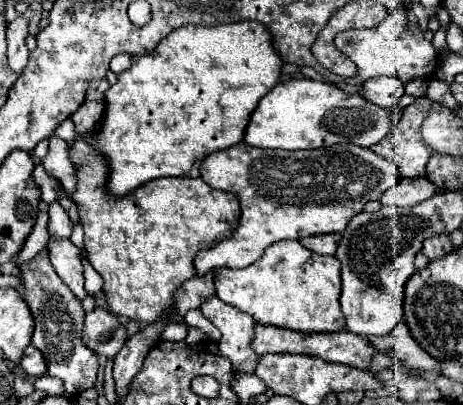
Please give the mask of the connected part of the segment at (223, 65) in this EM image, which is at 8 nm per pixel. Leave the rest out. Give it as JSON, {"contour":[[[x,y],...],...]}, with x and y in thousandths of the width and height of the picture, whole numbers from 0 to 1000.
{"contour":[[[516,52],[516,57],[490,57],[490,62],[469,62],[469,67],[438,67],[438,62],[395,62],[378,77],[369,77],[330,131],[309,136],[309,141],[287,141],[283,146],[283,165],[266,180],[253,185],[253,205],[240,210],[227,230],[231,240],[231,264],[227,264],[227,294],[222,309],[214,319],[214,328],[192,333],[192,348],[201,353],[205,368],[214,368],[222,383],[231,383],[235,393],[235,477],[244,481],[274,481],[283,472],[292,472],[300,457],[339,442],[339,437],[430,437],[430,412],[438,402],[438,393],[451,378],[477,373],[477,368],[495,368],[503,358],[512,358],[516,348],[525,348],[525,328],[529,314],[538,304],[542,279],[551,274],[555,254],[577,235],[577,225],[603,205],[607,190],[607,165],[611,165],[611,146],[603,141],[594,111],[590,111],[590,91],[585,81],[559,57],[559,52]]]}

